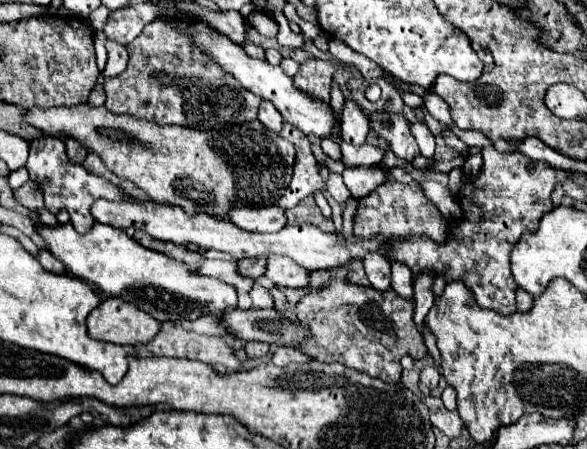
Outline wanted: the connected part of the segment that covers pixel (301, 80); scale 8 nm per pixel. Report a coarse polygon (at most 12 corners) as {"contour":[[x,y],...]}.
{"contour":[[309,60],[293,82],[329,102],[335,62]]}

